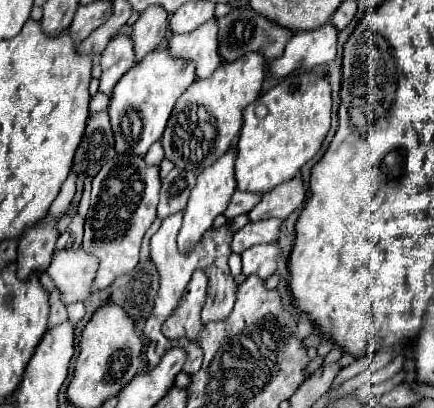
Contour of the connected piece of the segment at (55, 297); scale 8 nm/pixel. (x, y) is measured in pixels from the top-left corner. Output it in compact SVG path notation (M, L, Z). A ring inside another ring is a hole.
M55 290L51 294L49 302L51 302L51 312L49 312L49 320L47 320L47 330L55 328L55 326L59 326L59 324L63 324L67 320L67 308L63 306L63 302L59 298L59 290Z

